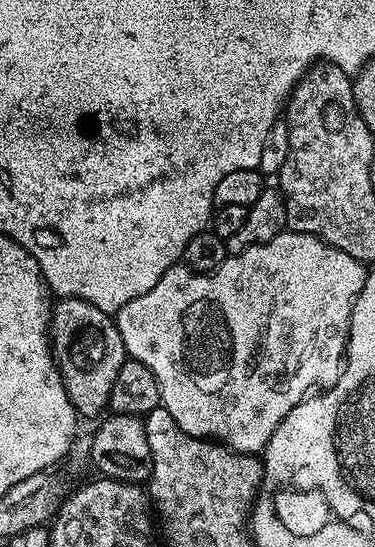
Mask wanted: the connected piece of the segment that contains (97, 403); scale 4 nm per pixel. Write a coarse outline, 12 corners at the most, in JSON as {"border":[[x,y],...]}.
{"border":[[51,309],[51,348],[82,418],[100,418],[127,359],[116,320]]}

